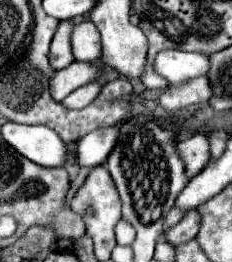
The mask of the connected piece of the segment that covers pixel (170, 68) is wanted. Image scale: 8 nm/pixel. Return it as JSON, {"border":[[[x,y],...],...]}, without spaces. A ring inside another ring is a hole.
{"border":[[[163,50],[155,58],[155,72],[169,80],[169,84],[179,84],[189,78],[197,78],[209,72],[209,56],[201,52],[181,52]]]}

